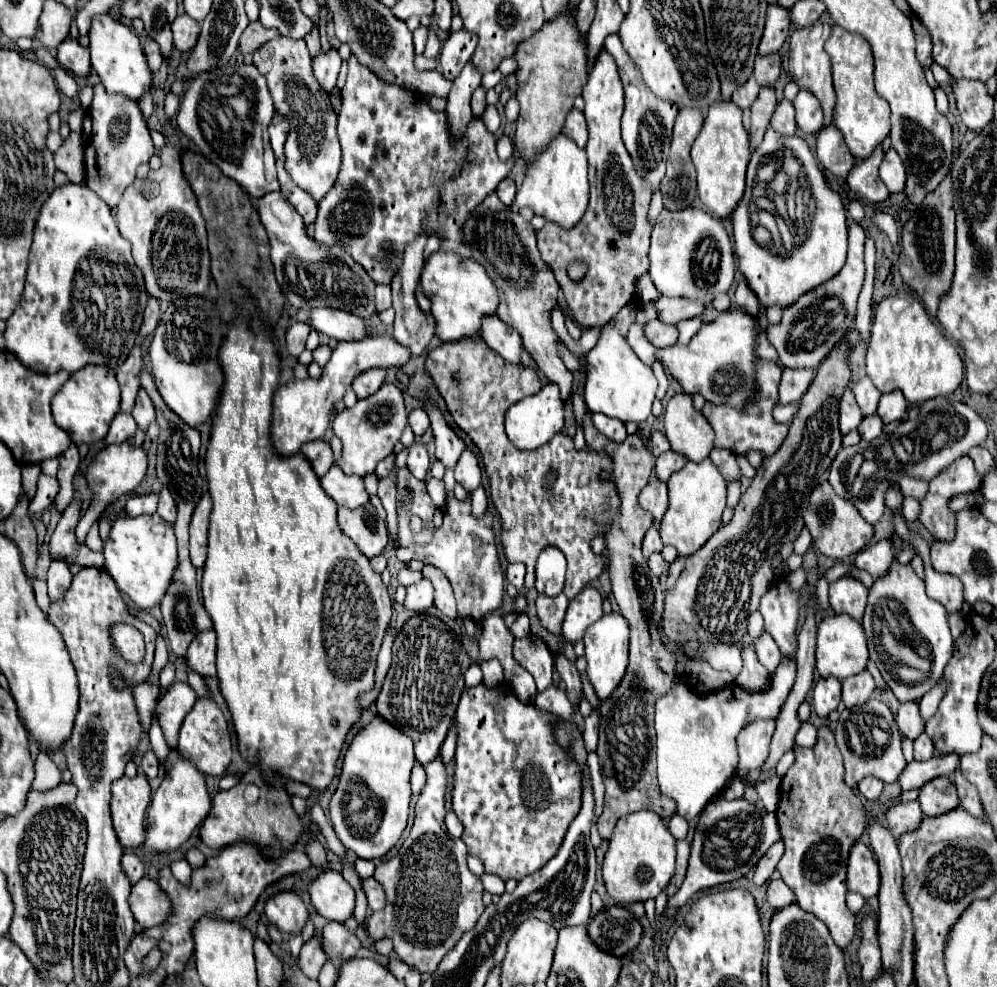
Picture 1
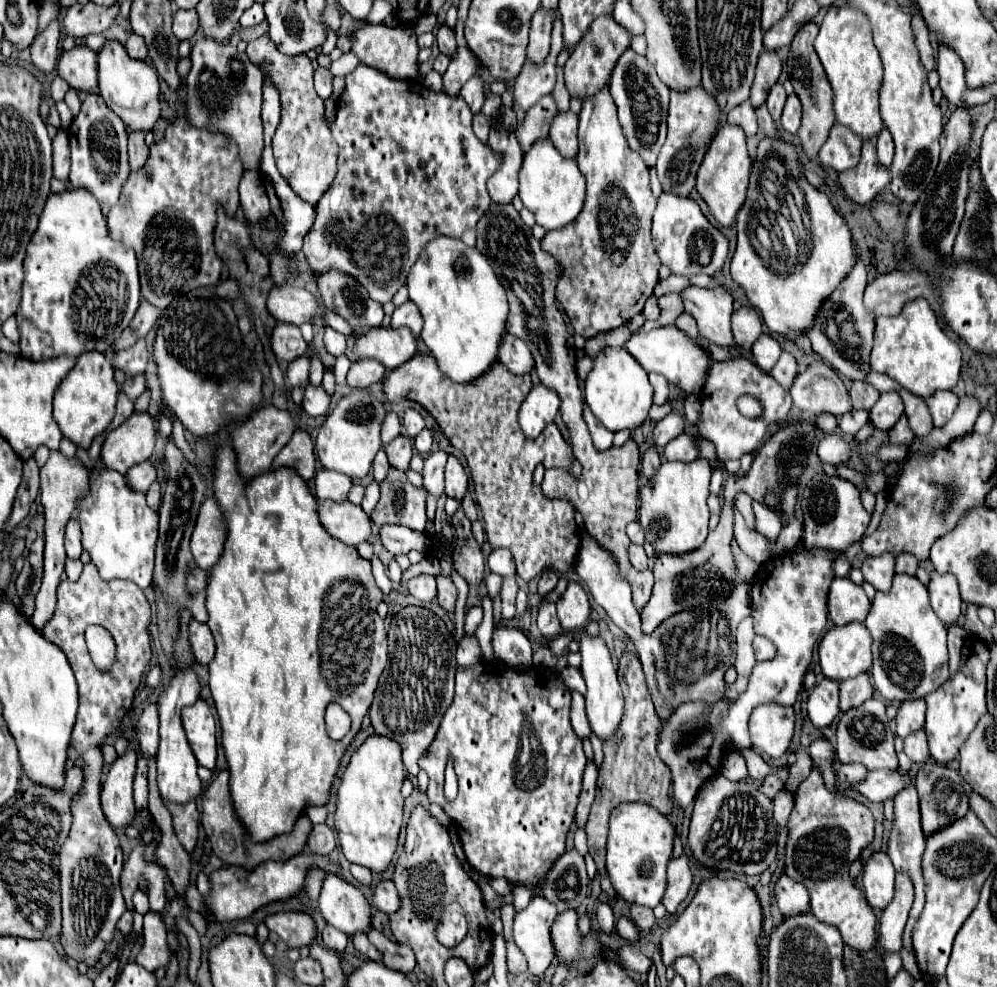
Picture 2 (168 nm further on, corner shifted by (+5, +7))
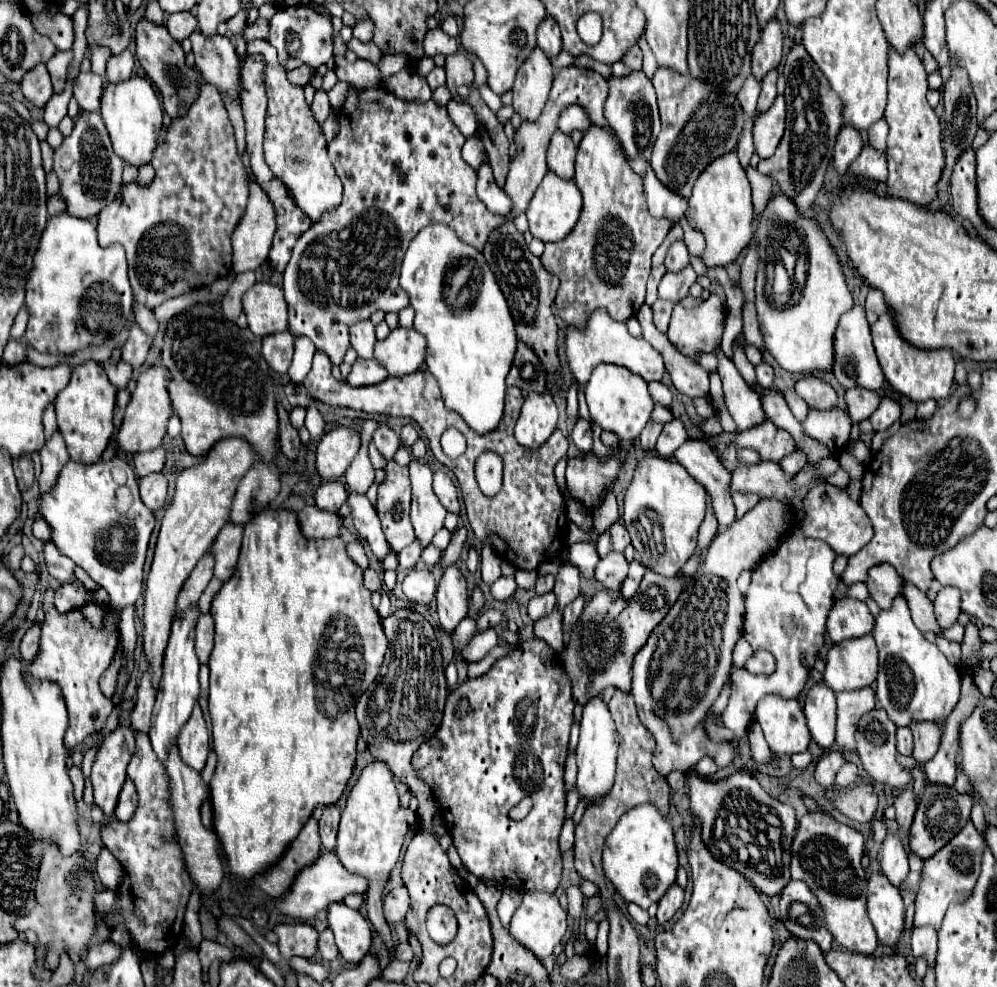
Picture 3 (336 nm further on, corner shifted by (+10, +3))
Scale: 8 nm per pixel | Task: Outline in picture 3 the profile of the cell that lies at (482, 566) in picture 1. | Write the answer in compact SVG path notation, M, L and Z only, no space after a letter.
M350 491L348 493L348 505L350 505L352 521L354 521L358 535L368 541L372 553L378 559L384 559L384 555L390 551L390 545L386 545L386 537L380 529L380 519L376 517L376 511L370 505L368 497Z

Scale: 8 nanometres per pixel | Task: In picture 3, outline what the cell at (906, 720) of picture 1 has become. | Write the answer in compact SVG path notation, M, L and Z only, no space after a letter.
M924 721L924 723L918 723L918 725L910 725L910 729L912 729L912 735L914 735L914 753L912 753L912 757L918 763L930 761L936 755L938 745L940 745L938 725L934 725L930 721Z

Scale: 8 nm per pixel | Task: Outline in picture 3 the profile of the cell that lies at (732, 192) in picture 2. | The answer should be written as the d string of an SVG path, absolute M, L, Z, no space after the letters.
M728 153L726 157L720 157L698 177L694 191L688 199L688 211L686 211L688 223L698 229L706 239L706 249L700 255L702 263L706 267L726 267L734 263L740 253L748 247L752 241L752 195L750 195L750 183L746 179L744 169L738 163L736 153Z

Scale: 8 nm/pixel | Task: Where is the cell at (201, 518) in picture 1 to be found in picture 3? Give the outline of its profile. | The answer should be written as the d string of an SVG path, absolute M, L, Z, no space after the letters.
M226 523L216 541L214 541L214 557L216 557L216 565L214 565L214 577L228 581L234 571L236 571L236 563L238 563L238 555L240 555L240 545L242 545L242 525L230 525Z

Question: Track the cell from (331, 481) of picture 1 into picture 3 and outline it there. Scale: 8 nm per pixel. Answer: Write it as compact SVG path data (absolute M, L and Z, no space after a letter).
M328 481L328 483L322 483L322 485L318 487L314 501L316 501L316 507L318 507L318 509L336 513L336 511L342 507L342 503L346 501L346 497L348 497L348 493L346 493L346 489L344 489L342 483L338 483L338 481Z

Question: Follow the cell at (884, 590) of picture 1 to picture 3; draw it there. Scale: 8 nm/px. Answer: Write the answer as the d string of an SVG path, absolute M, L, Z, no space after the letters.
M896 597L892 609L880 611L872 635L880 649L876 697L888 717L896 725L910 725L914 721L942 725L960 699L960 671L916 629L904 597Z

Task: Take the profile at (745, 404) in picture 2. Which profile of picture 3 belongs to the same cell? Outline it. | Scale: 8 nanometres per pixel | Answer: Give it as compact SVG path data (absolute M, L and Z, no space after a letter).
M716 349L718 353L718 375L724 385L724 397L726 407L732 419L738 425L738 431L748 431L756 425L762 425L766 421L764 409L760 403L758 391L750 389L734 363L722 353L722 349Z

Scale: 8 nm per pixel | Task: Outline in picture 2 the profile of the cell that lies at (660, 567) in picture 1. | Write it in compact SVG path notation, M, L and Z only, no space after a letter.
M631 543L629 547L629 559L631 559L631 565L639 571L645 571L647 569L647 553L643 547L637 547Z

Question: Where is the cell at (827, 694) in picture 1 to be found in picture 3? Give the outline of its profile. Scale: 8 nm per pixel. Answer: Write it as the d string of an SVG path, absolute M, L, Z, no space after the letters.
M824 683L812 685L806 693L804 713L812 739L824 751L832 749L836 733L836 693Z

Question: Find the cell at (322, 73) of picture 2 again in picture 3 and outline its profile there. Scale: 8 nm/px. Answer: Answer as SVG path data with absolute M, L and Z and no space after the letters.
M322 89L316 91L310 109L312 109L312 115L314 115L314 119L318 121L318 125L322 125L322 123L326 121L326 117L328 117L328 111L330 111L330 103L328 103L326 91L322 91Z

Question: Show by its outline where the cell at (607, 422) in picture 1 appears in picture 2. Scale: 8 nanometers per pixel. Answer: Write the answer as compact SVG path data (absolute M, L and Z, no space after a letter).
M585 409L585 423L589 427L591 439L593 439L593 443L595 443L597 449L607 451L607 449L613 447L613 433L589 409Z

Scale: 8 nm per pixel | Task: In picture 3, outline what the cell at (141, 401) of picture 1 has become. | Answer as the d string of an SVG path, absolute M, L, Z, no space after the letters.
M108 359L108 361L102 363L102 367L104 367L104 371L106 371L106 375L108 375L108 379L110 379L112 385L116 385L118 389L122 389L122 387L128 385L128 381L130 381L130 377L132 377L132 367L130 367L130 365L126 365L126 363L122 363L122 361L112 363L112 361Z

